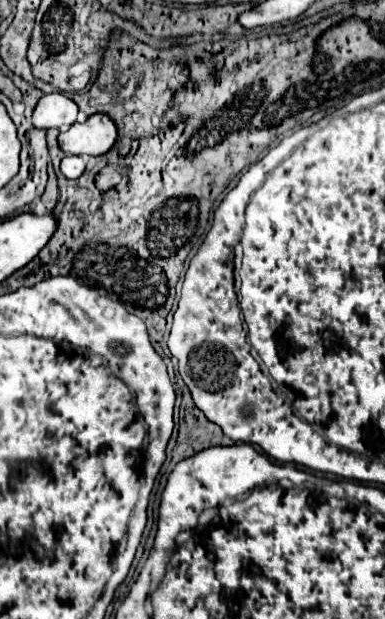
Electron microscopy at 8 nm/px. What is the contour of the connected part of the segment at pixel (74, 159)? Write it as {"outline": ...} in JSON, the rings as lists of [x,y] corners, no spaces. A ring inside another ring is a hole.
{"outline":[[[66,154],[62,158],[62,164],[60,164],[60,172],[66,176],[66,178],[78,178],[82,176],[86,168],[86,158],[84,156],[72,156],[72,154]]]}

